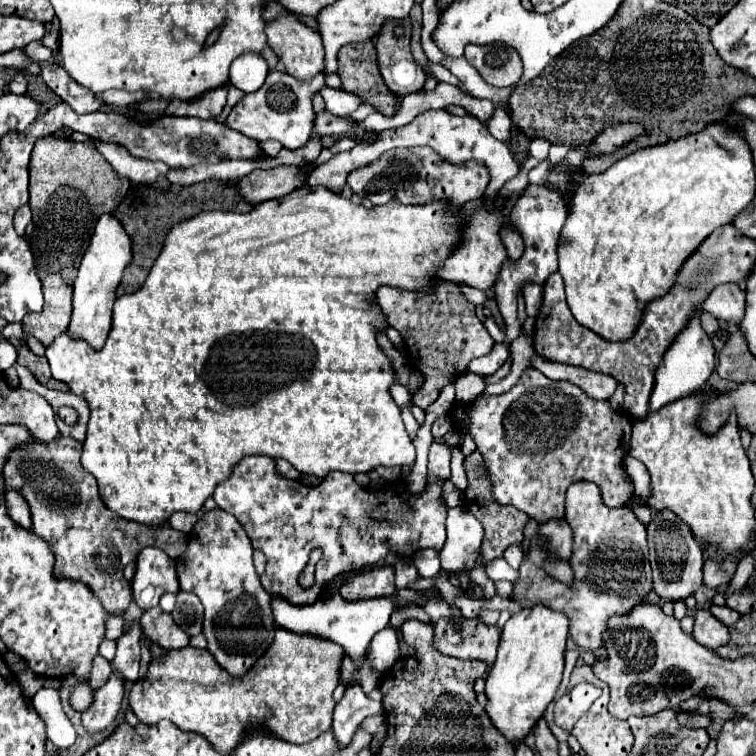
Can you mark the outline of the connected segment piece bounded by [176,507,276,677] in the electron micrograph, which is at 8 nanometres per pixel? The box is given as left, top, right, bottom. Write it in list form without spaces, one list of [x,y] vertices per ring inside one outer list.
[[[216,507],[212,511],[206,511],[204,517],[194,525],[190,533],[188,547],[184,555],[176,559],[176,571],[180,589],[186,593],[194,593],[202,605],[204,605],[204,635],[208,639],[208,651],[214,655],[214,659],[234,677],[244,675],[254,661],[268,649],[274,637],[274,617],[270,609],[270,595],[260,585],[258,573],[252,565],[252,545],[248,539],[248,533],[240,523],[236,523],[236,517],[226,513],[224,509]]]

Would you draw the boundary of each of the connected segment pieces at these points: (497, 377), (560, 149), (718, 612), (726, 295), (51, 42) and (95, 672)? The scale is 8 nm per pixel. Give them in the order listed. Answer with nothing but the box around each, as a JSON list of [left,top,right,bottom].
[[484,353,512,385],[548,145,568,165],[710,605,740,625],[702,283,746,325],[42,21,58,51],[90,655,112,689]]

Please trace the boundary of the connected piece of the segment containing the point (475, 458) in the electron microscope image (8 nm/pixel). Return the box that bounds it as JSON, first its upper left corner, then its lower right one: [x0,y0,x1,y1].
[464,451,530,565]

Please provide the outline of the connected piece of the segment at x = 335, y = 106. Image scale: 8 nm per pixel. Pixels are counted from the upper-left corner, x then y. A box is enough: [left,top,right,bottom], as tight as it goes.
[320,87,364,117]

